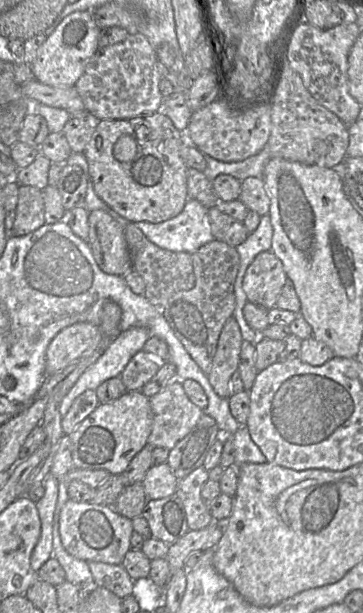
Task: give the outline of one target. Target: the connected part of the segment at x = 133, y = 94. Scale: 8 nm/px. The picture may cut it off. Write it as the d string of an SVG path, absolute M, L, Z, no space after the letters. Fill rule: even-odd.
M136 33L129 34L122 42L99 48L74 87L90 115L99 120L128 120L161 111L161 79L156 50L143 34Z

